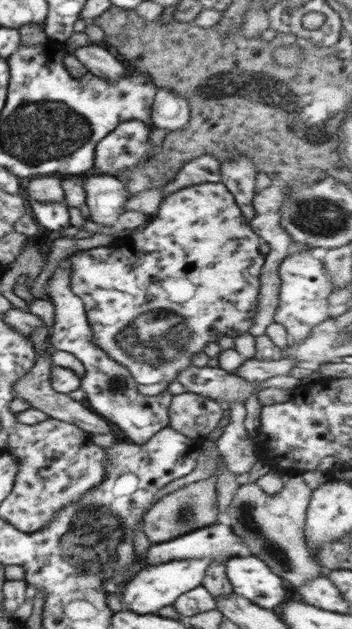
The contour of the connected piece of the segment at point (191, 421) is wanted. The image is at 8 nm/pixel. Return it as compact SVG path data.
M186 391L172 396L168 426L191 438L207 437L224 418L223 411L215 400Z

